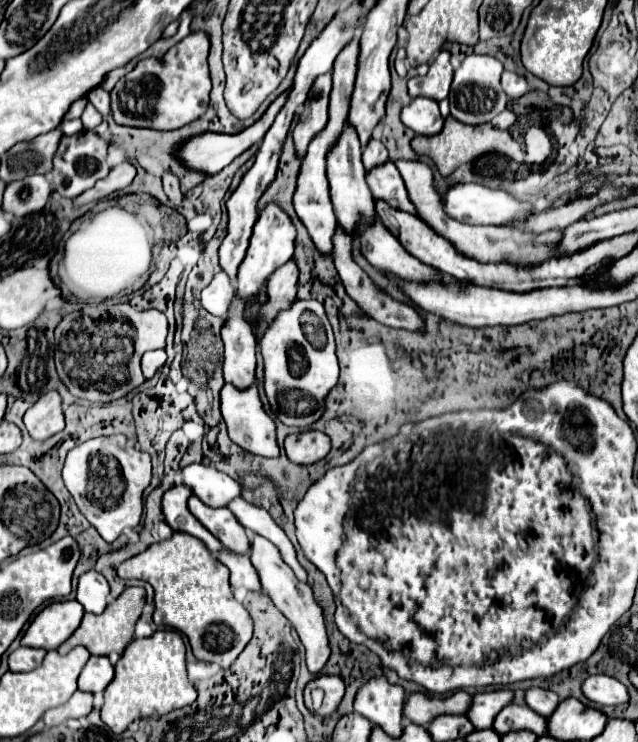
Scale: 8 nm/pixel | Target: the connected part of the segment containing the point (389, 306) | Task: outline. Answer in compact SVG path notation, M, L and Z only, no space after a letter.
M336 226L336 232L334 232L334 236L332 236L332 244L334 244L334 248L332 248L332 258L334 258L336 270L338 270L338 274L340 274L340 280L342 280L344 288L346 288L346 292L350 294L350 298L356 300L358 306L360 306L364 312L368 312L372 318L376 318L378 322L382 322L382 324L386 324L386 326L392 326L392 328L406 328L406 330L420 330L420 328L422 328L422 318L416 314L414 308L410 308L410 306L406 306L406 304L402 304L402 302L396 302L396 300L392 300L388 294L384 294L374 282L370 282L370 278L366 276L366 272L354 262L354 258L352 258L352 246L354 246L354 244L352 244L350 234L344 232L344 228Z

